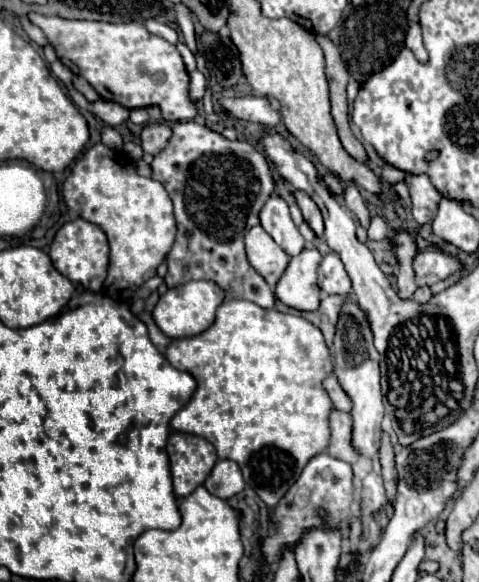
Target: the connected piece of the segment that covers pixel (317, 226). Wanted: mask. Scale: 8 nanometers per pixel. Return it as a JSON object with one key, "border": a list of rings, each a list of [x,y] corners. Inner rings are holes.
{"border":[[[294,189],[292,191],[302,215],[304,215],[304,221],[312,227],[312,231],[316,233],[316,237],[322,237],[324,235],[324,223],[322,223],[322,215],[320,215],[320,209],[318,205],[304,193],[304,191],[298,191]]]}

